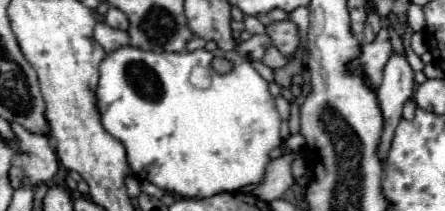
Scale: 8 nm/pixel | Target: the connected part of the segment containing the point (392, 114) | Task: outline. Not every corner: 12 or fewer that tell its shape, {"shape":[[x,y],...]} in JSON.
{"shape":[[393,51],[383,69],[377,101],[383,133],[377,147],[387,159],[403,103],[413,97],[413,69]]}

